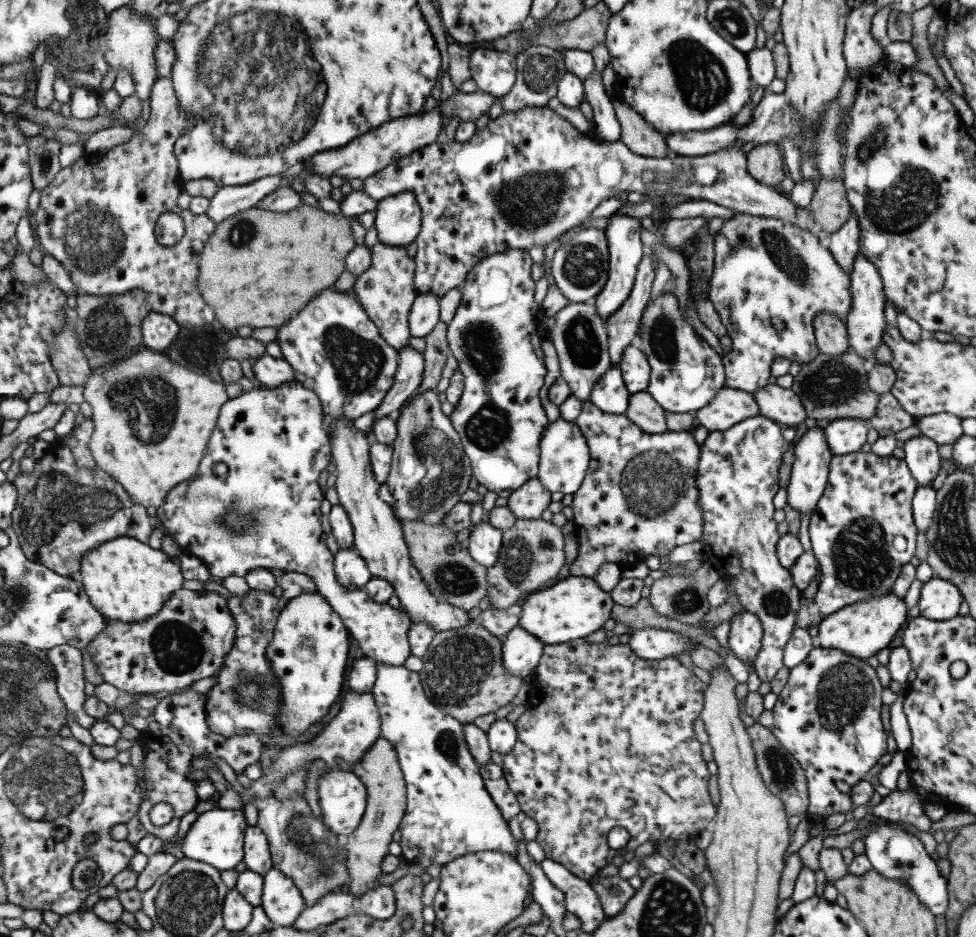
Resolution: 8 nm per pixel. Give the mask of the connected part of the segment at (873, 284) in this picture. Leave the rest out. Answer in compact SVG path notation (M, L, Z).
M861 254L854 257L849 290L852 296L851 307L842 318L846 326L848 347L850 352L855 352L865 362L867 360L866 364L869 365L873 362L873 350L882 344L882 332L886 323L883 315L886 298L882 291L882 280L877 267Z

